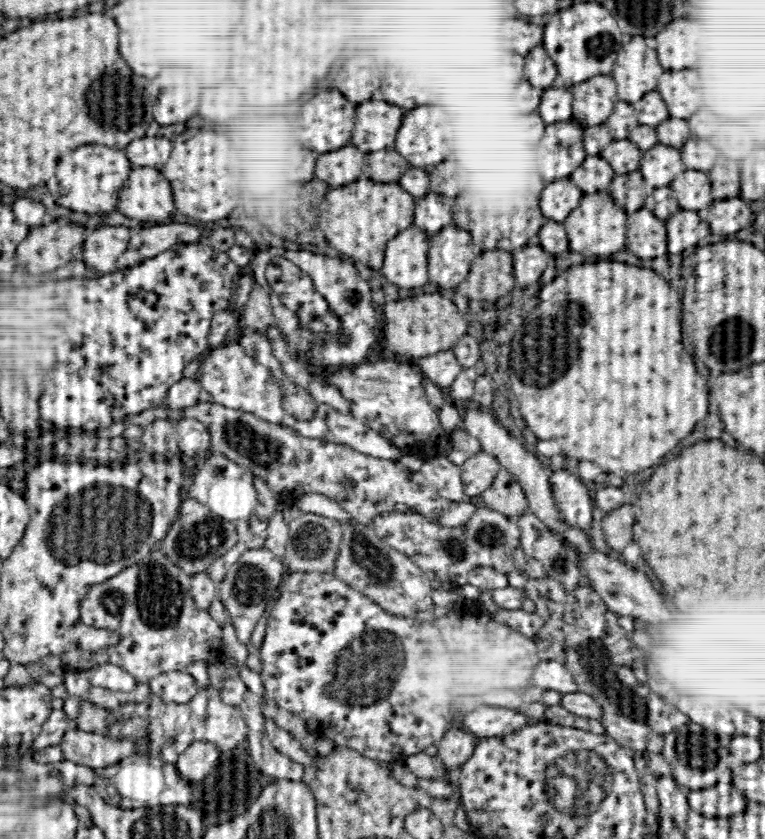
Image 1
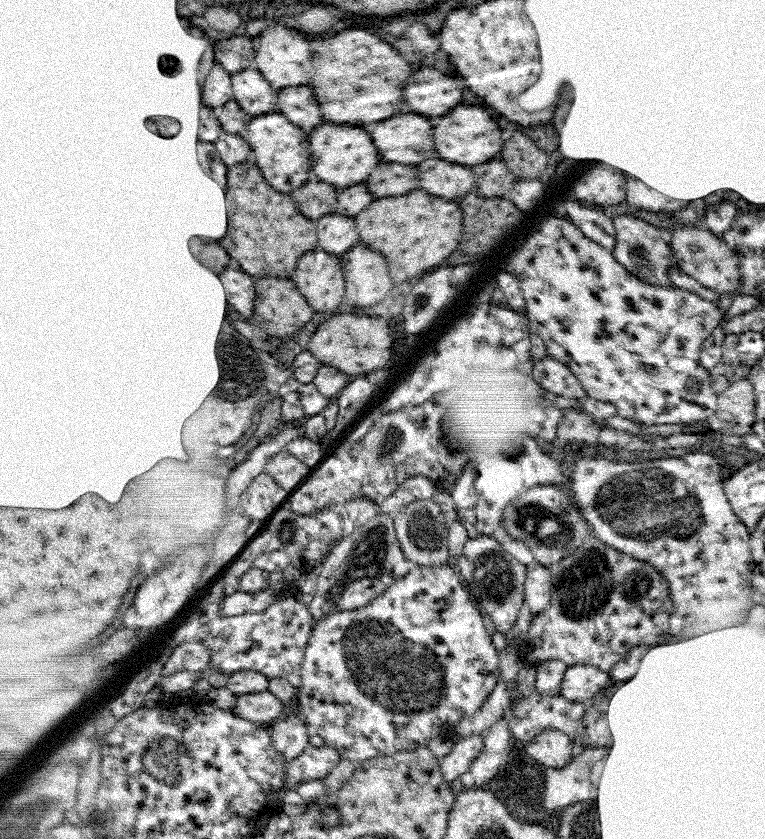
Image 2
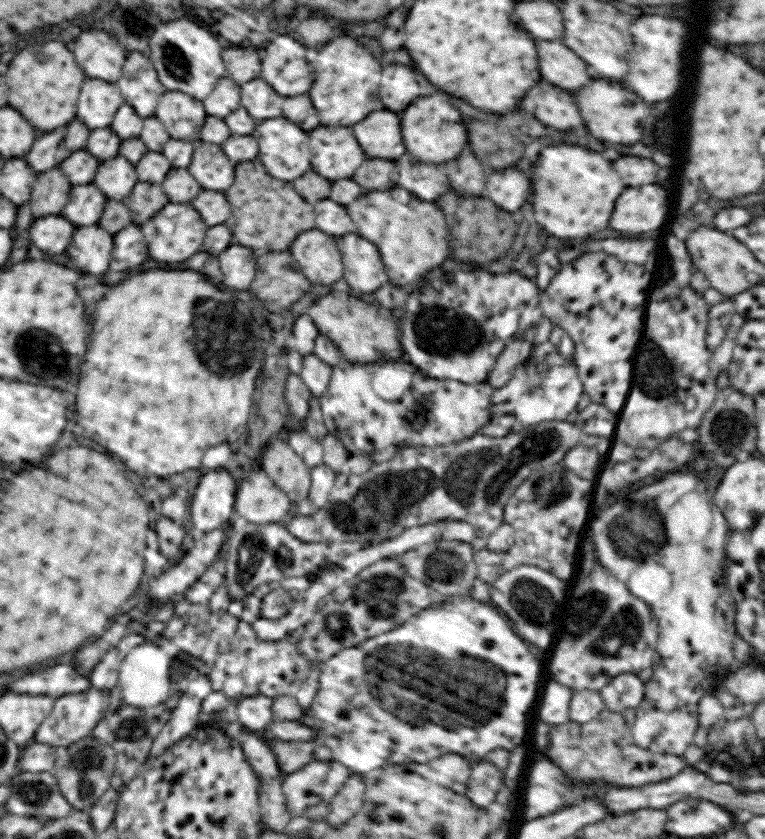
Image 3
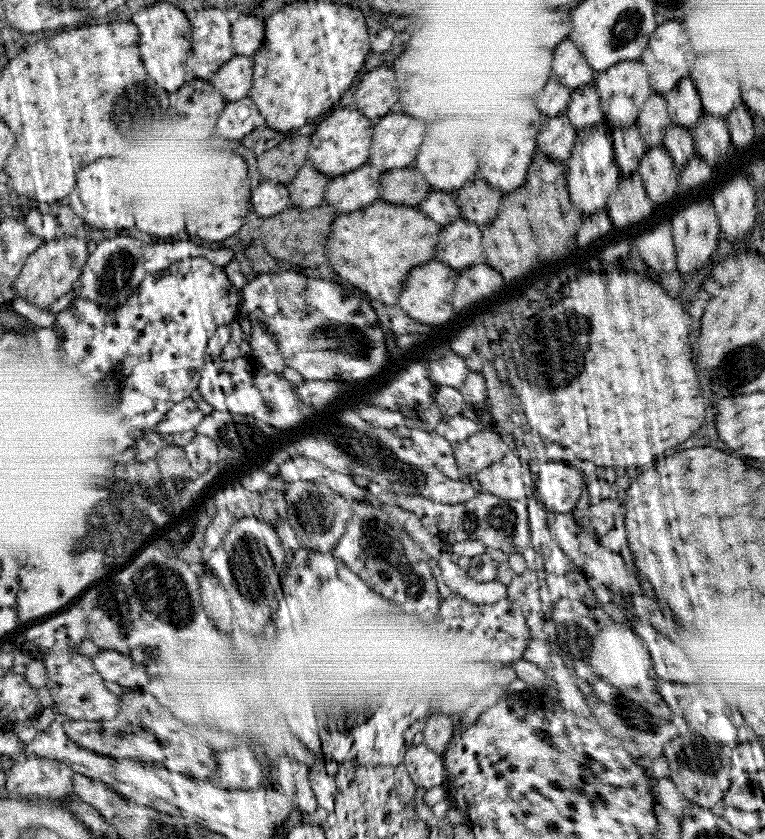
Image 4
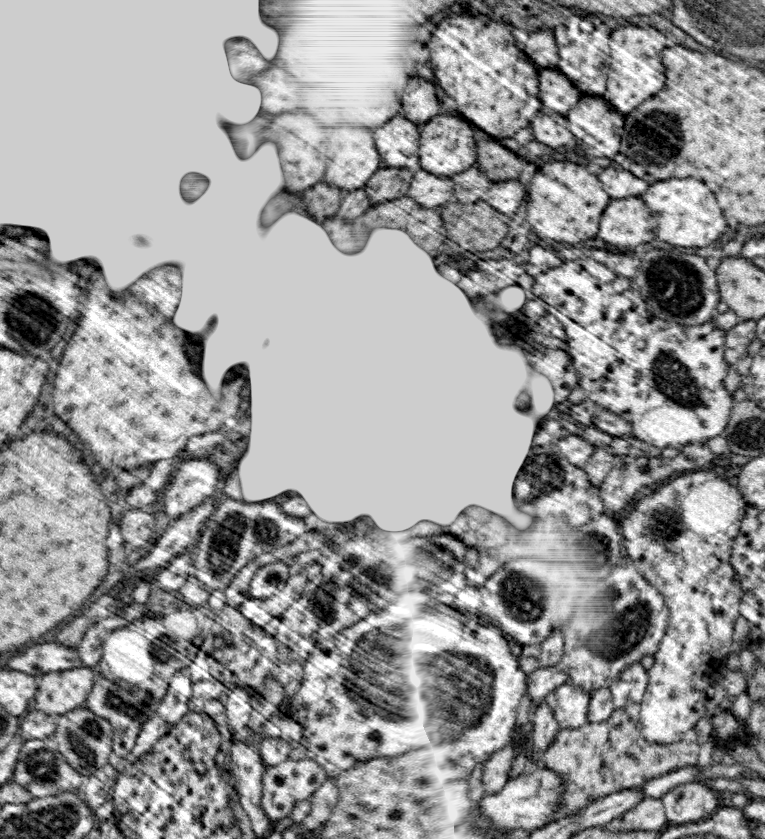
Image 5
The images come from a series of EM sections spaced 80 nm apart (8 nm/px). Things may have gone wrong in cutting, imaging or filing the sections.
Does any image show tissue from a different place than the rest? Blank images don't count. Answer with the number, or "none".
none

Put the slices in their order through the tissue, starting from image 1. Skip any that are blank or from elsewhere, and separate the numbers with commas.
1, 2, 4, 3, 5

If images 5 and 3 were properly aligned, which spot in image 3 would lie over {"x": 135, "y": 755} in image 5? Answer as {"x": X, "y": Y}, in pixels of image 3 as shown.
{"x": 139, "y": 779}

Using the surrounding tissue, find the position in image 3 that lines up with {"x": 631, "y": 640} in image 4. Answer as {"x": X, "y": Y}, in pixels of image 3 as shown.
{"x": 136, "y": 658}

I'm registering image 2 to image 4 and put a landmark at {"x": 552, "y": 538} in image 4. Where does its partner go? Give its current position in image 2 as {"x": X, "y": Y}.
{"x": 212, "y": 563}

